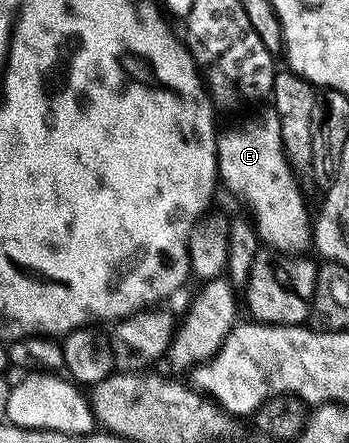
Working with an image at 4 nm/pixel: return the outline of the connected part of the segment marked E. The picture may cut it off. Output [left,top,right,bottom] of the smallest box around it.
[217,108,313,255]

